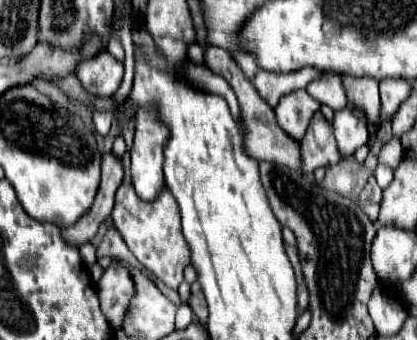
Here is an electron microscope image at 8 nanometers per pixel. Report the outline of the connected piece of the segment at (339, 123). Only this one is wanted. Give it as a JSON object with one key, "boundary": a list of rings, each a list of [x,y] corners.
{"boundary":[[[350,108],[338,110],[334,114],[334,136],[338,150],[346,156],[352,156],[360,146],[368,142],[368,126],[362,122]]]}

